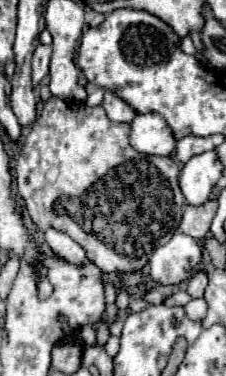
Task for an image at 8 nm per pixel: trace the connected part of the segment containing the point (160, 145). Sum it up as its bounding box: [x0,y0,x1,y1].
[130,113,174,155]

